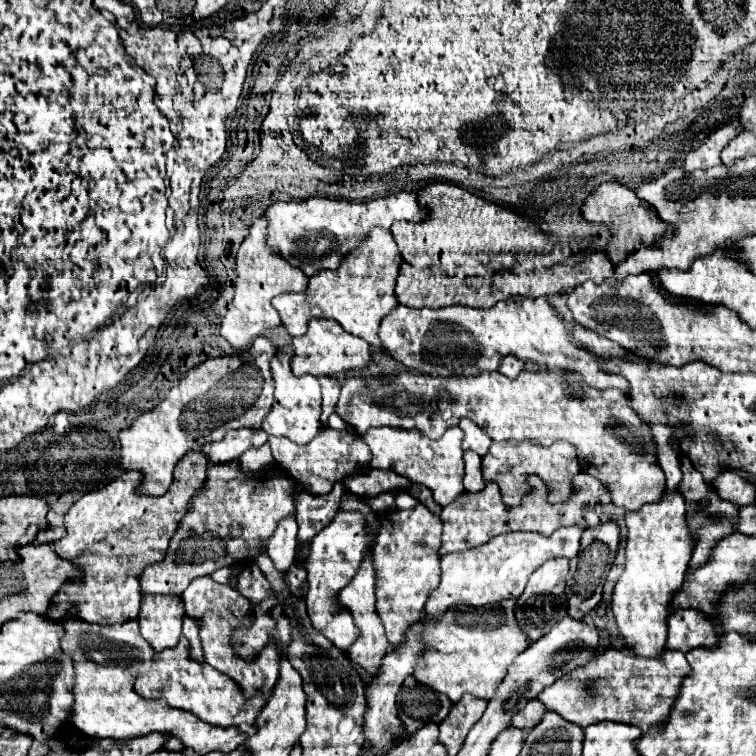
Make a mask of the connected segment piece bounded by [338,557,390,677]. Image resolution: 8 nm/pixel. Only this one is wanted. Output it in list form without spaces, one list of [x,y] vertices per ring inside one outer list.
[[[366,557],[366,559],[364,559],[360,571],[358,571],[356,577],[352,579],[352,583],[350,583],[348,587],[344,587],[344,591],[340,593],[338,599],[340,599],[340,603],[342,603],[344,607],[350,609],[356,625],[358,625],[360,631],[362,631],[360,637],[358,637],[358,641],[348,649],[348,657],[350,657],[350,661],[354,661],[356,665],[360,665],[368,675],[374,677],[374,675],[378,673],[382,655],[388,653],[390,643],[388,643],[388,639],[386,639],[384,625],[382,625],[382,621],[380,621],[380,617],[376,615],[376,609],[374,609],[376,599],[374,599],[374,567],[372,567],[372,557]]]

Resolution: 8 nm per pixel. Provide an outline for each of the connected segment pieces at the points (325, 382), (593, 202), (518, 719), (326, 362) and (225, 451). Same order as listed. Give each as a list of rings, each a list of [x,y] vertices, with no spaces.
[[[318,377],[322,385],[322,425],[328,427],[328,417],[334,413],[334,405],[340,395],[340,381],[334,377]]]
[[[602,183],[602,185],[598,185],[586,197],[586,201],[582,203],[580,213],[588,223],[602,223],[602,225],[608,225],[612,229],[612,237],[610,237],[608,247],[606,247],[606,255],[614,265],[622,263],[624,257],[628,253],[632,253],[634,249],[638,249],[642,243],[654,243],[654,239],[660,233],[666,231],[666,223],[662,225],[654,207],[648,205],[646,201],[638,199],[628,187],[624,187],[620,183]]]
[[[532,699],[522,711],[518,711],[512,717],[510,727],[516,727],[516,729],[532,729],[532,727],[536,727],[540,723],[540,719],[542,719],[544,713],[546,713],[546,707],[538,699]]]
[[[310,319],[308,321],[308,331],[302,337],[292,339],[294,355],[292,355],[292,373],[294,375],[334,375],[350,369],[362,369],[370,361],[370,345],[346,333],[334,319]]]
[[[234,429],[234,431],[228,431],[222,441],[206,445],[204,451],[212,463],[228,463],[228,461],[238,459],[246,449],[260,447],[264,443],[266,443],[264,431]]]

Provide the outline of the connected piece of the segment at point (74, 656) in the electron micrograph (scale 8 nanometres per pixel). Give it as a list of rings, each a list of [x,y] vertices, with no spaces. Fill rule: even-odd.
[[[64,617],[64,653],[74,661],[74,703],[70,707],[70,723],[90,737],[132,739],[154,731],[172,731],[186,747],[192,747],[198,755],[210,751],[230,753],[238,749],[246,735],[238,727],[212,727],[192,713],[170,707],[162,701],[142,699],[134,691],[134,679],[142,667],[146,667],[154,651],[138,633],[136,625],[90,625],[78,617]],[[98,639],[98,641],[94,641]]]

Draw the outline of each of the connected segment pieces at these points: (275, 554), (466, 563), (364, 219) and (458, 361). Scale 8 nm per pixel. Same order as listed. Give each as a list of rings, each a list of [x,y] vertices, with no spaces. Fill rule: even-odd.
[[[292,515],[292,519],[282,519],[280,527],[276,527],[276,535],[268,539],[266,551],[270,559],[274,559],[274,565],[278,571],[286,571],[290,565],[294,565],[296,533],[298,533],[298,525]]]
[[[560,527],[550,537],[538,533],[504,533],[480,547],[472,547],[458,553],[448,553],[442,557],[442,581],[438,589],[428,597],[424,607],[426,617],[440,617],[444,611],[458,603],[468,603],[472,607],[486,607],[500,603],[502,599],[518,597],[528,577],[548,559],[554,557],[576,557],[580,549],[580,527]]]
[[[398,193],[362,203],[332,201],[324,197],[310,197],[298,203],[295,200],[276,201],[264,211],[264,217],[268,219],[268,247],[276,255],[292,263],[292,267],[304,271],[304,275],[316,275],[322,269],[336,269],[342,257],[356,245],[360,245],[360,241],[372,227],[390,229],[394,219],[422,221],[426,217],[426,211],[418,205],[416,193]]]
[[[508,297],[490,309],[462,305],[442,309],[412,309],[398,305],[396,311],[382,319],[378,335],[384,353],[400,361],[406,369],[428,373],[432,377],[456,379],[456,375],[476,377],[484,371],[498,371],[500,359],[508,353],[514,353],[516,357],[524,361],[528,359],[548,371],[554,367],[576,371],[590,387],[618,387],[628,393],[628,381],[620,375],[604,373],[596,361],[598,357],[628,357],[628,351],[578,325],[576,321],[560,317],[544,297]]]

